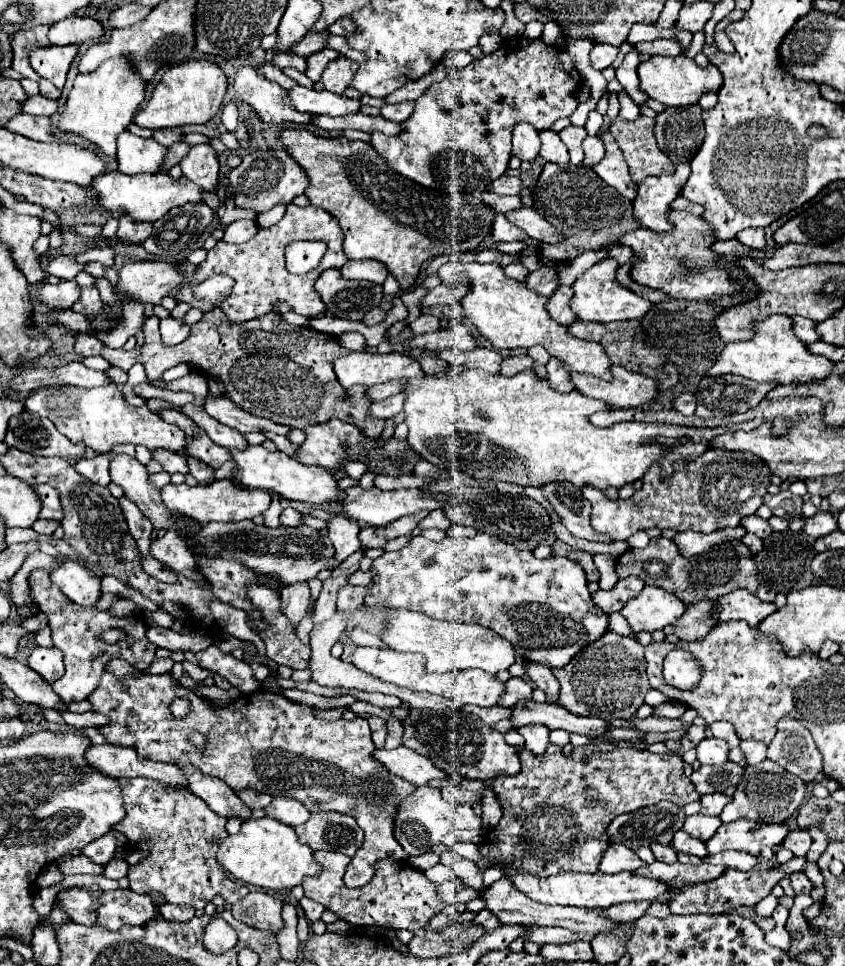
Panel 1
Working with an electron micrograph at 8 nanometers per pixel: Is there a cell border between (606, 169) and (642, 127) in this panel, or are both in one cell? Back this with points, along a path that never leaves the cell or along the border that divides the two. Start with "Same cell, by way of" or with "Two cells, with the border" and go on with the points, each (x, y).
Two cells, with the border (609, 129), (612, 137), (615, 137), (616, 143), (619, 143), (620, 151), (623, 151), (631, 180), (638, 183)

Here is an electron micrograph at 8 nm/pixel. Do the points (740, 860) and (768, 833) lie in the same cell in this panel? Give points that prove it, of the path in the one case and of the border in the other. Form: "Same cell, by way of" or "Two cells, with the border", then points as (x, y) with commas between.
Two cells, with the border (708, 855), (714, 856), (715, 854), (718, 854), (722, 851), (743, 851), (748, 852), (749, 854), (752, 854), (753, 856), (757, 857)

